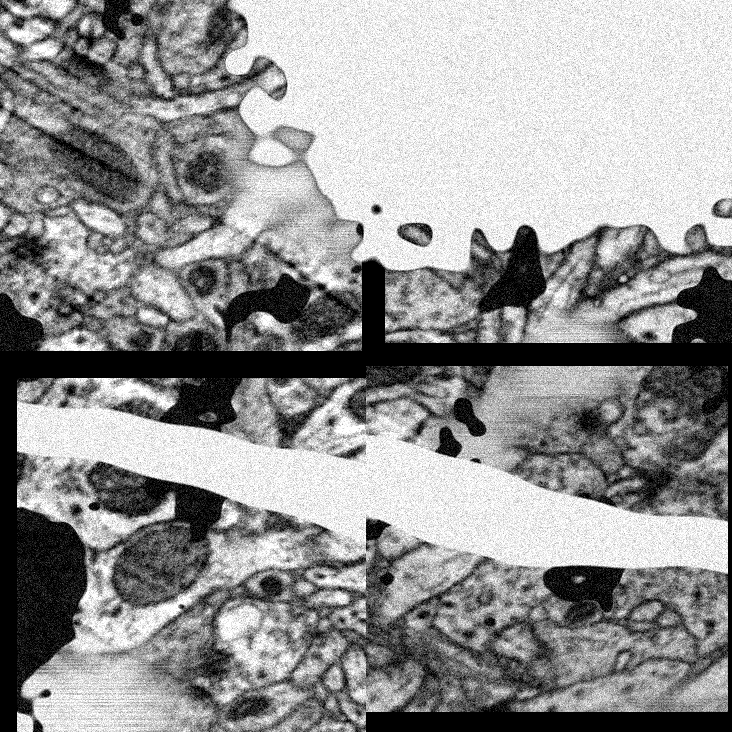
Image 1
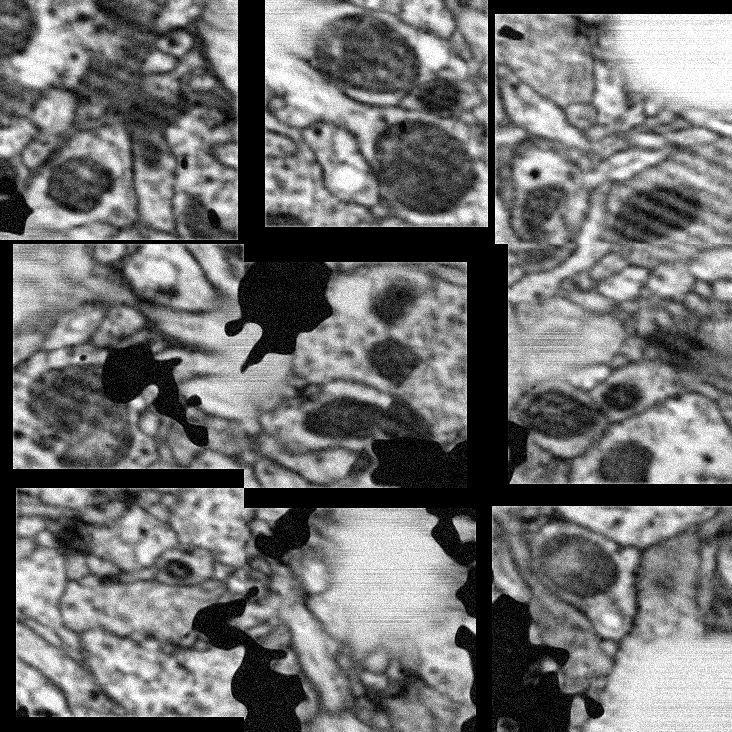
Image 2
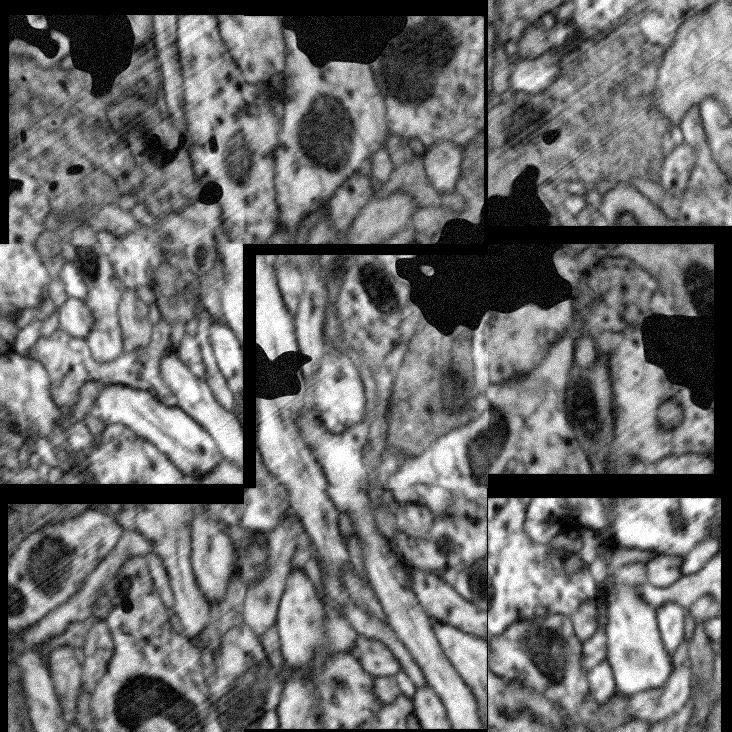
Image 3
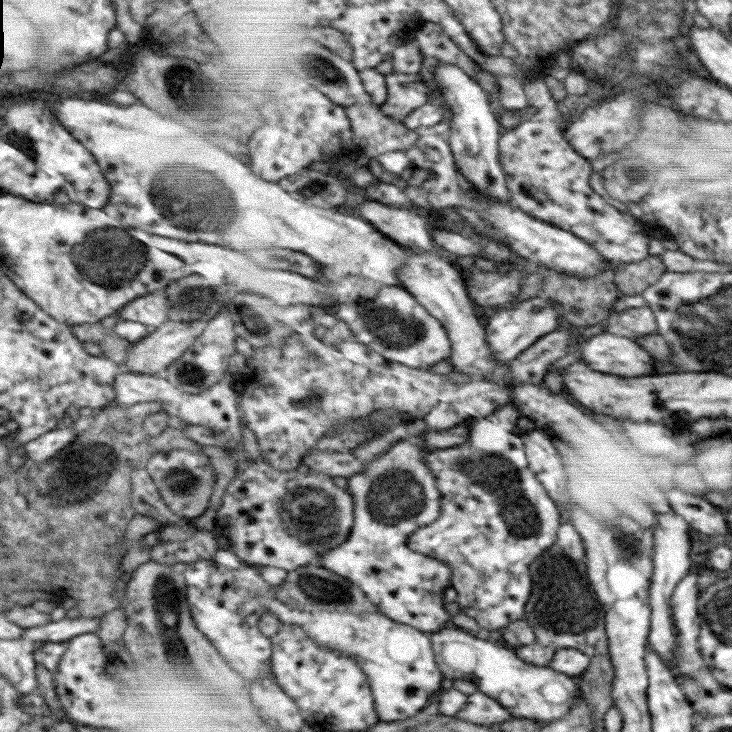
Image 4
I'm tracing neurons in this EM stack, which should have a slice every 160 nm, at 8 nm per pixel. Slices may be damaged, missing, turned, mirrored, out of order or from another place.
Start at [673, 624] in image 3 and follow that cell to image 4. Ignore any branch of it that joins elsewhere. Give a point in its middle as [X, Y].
[479, 708]

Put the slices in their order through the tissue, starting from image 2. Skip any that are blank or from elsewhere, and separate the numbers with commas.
2, 1, 4, 3

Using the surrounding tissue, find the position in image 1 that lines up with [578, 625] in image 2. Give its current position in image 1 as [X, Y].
[154, 631]

